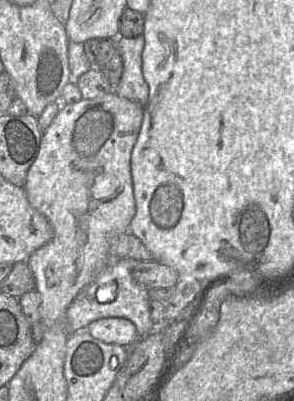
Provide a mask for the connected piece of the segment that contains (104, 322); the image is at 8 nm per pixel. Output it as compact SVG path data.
M125 318L98 319L90 323L87 330L98 340L124 347L131 347L140 339L135 324Z

